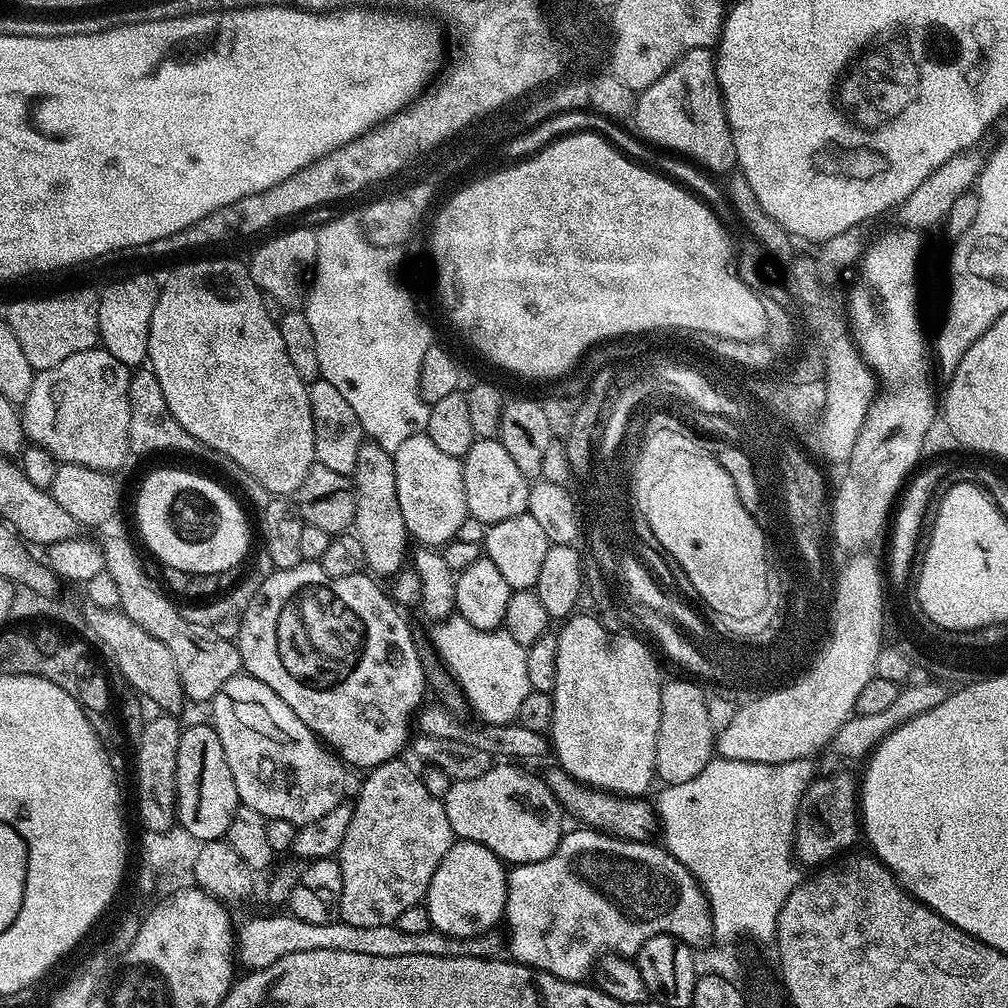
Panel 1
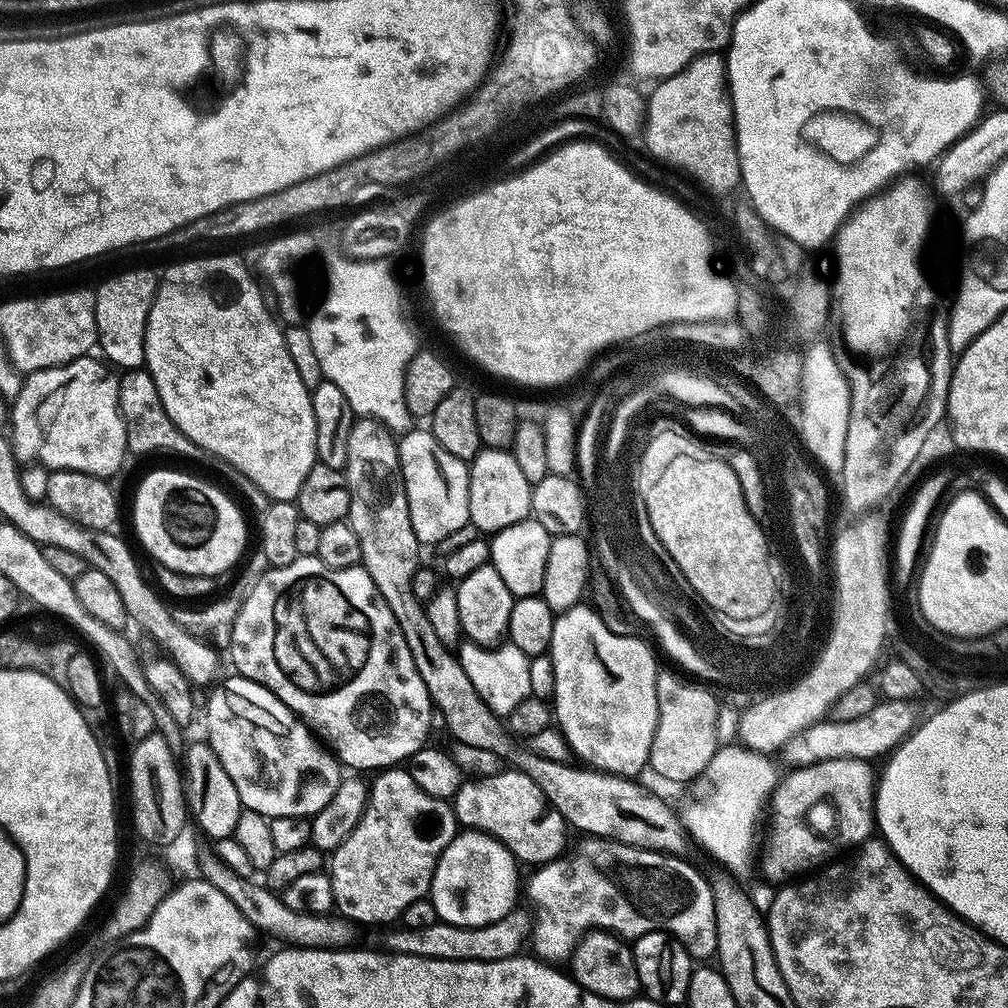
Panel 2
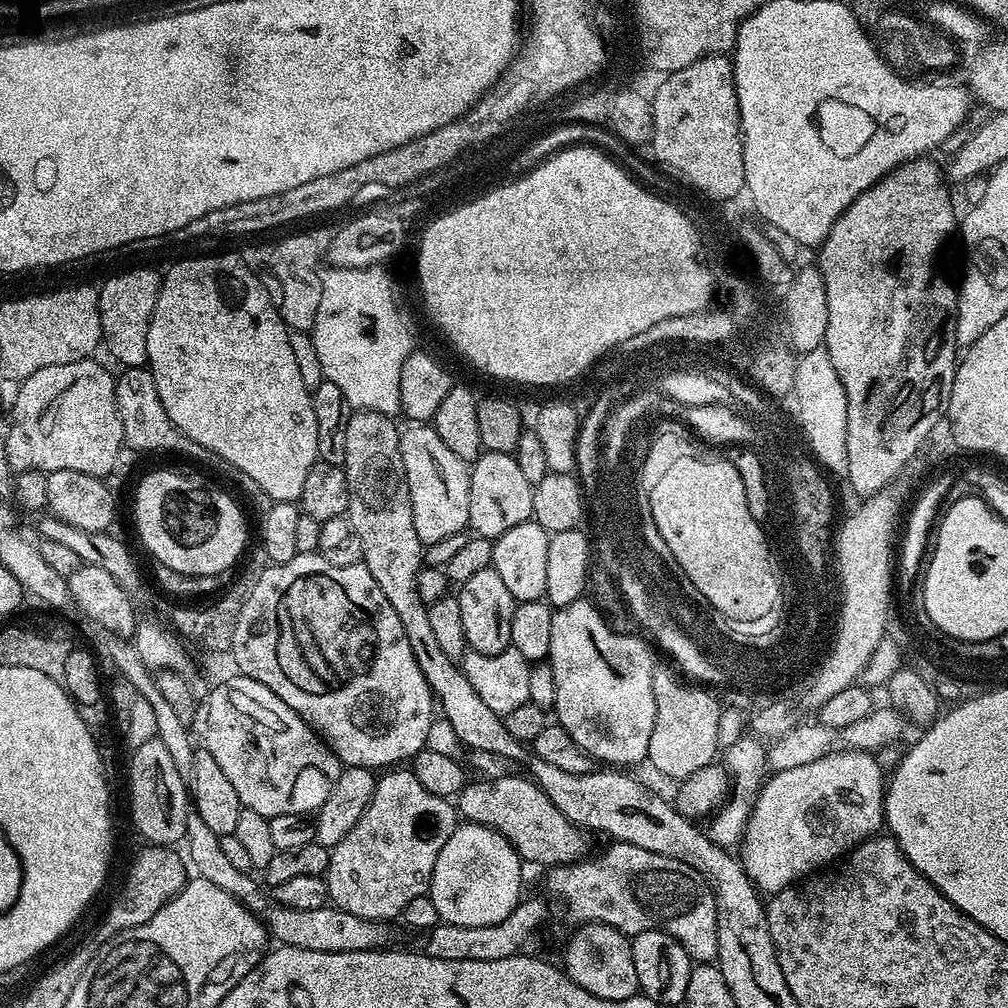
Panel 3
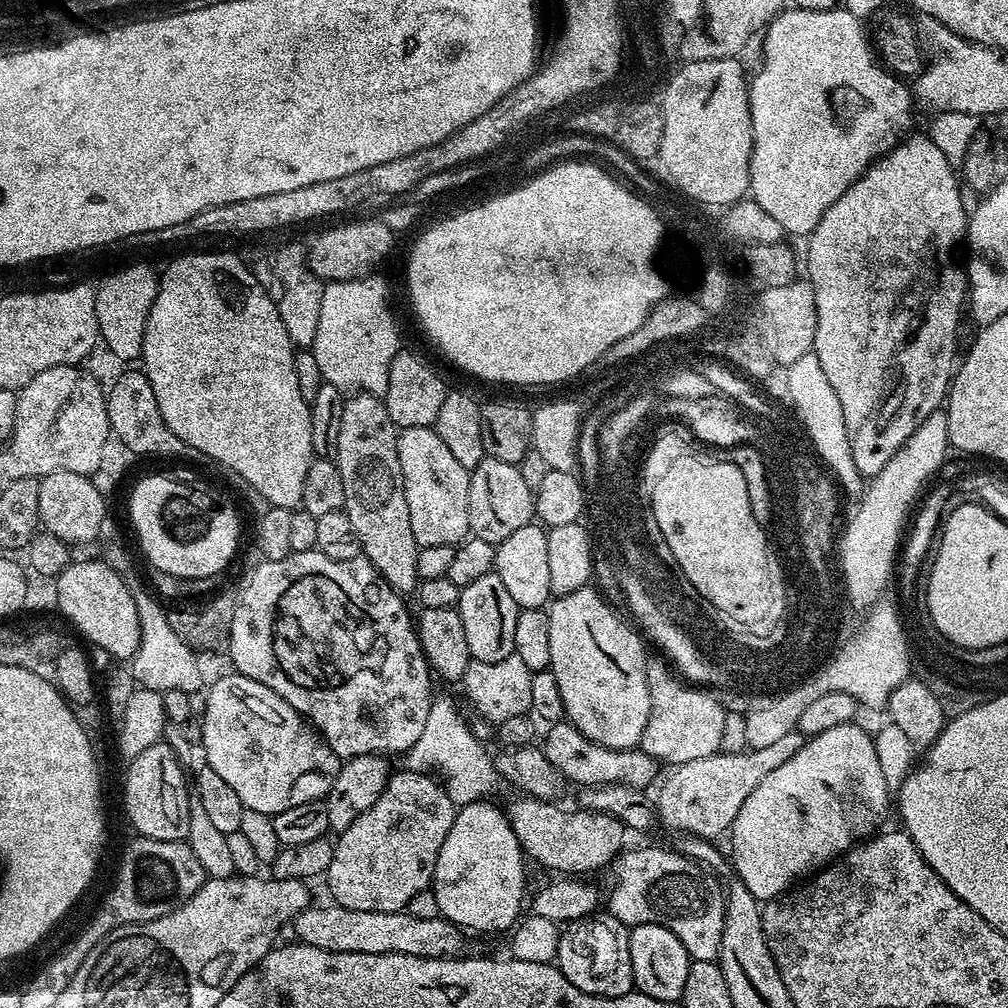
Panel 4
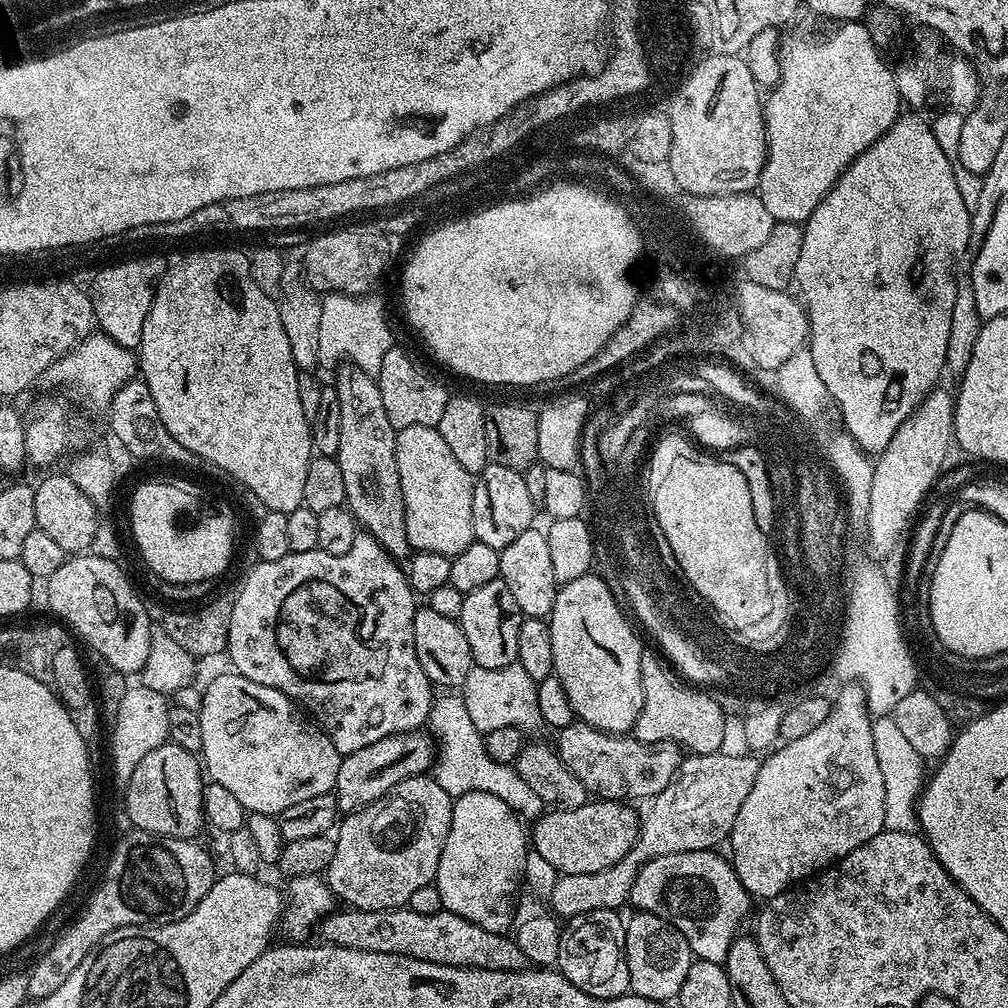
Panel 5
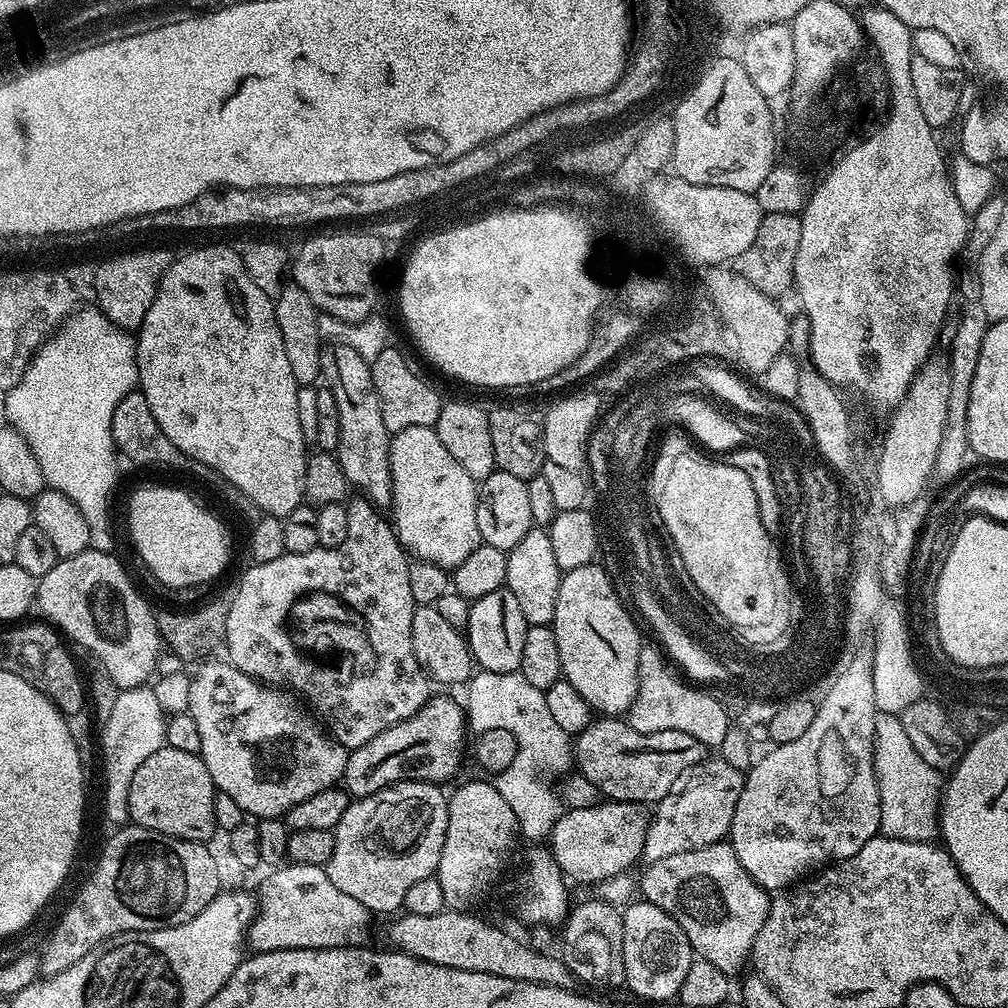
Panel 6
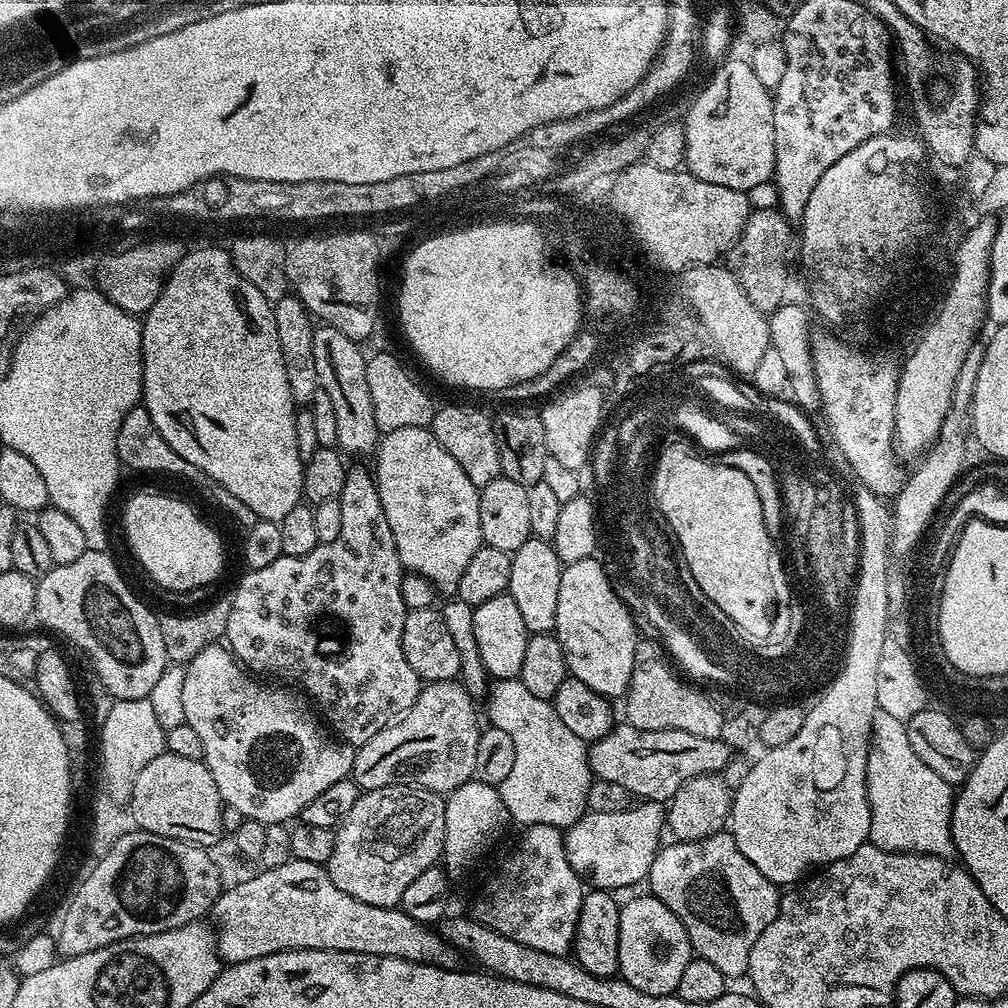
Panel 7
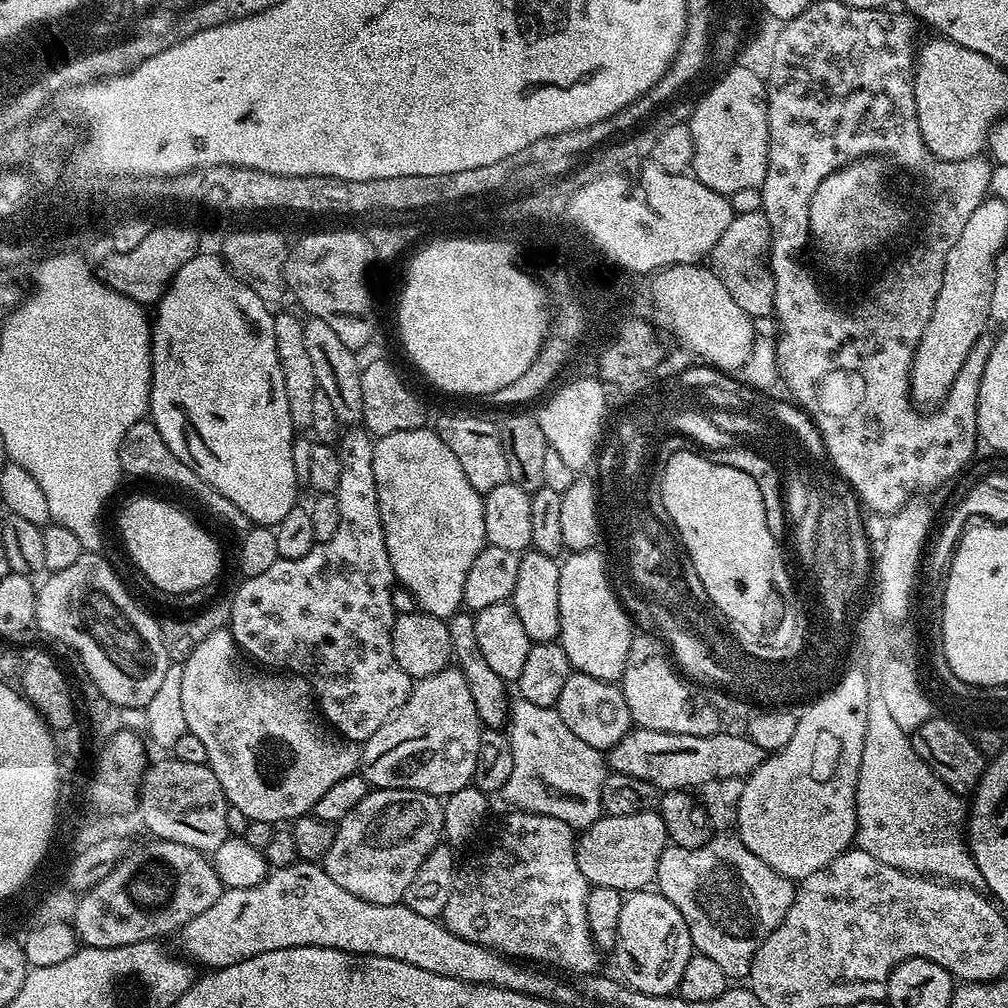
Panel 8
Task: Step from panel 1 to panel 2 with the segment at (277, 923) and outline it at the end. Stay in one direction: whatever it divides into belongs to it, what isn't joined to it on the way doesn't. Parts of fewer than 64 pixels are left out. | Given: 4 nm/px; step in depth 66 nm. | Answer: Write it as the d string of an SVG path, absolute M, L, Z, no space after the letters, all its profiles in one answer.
M514 910L490 926L454 926L437 922L422 930L410 930L403 926L388 926L380 936L379 947L389 954L406 954L435 960L453 960L454 962L498 962L510 958L525 947L531 931L531 917L527 911Z

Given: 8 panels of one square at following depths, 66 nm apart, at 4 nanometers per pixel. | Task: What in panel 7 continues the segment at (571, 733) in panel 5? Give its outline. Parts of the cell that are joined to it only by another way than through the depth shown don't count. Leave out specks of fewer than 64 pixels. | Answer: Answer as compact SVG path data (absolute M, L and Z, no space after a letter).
M627 722L617 723L602 738L591 741L588 749L588 761L595 779L622 786L629 797L661 802L671 800L672 795L690 778L720 774L733 756L733 749L722 739L698 738L698 734L686 734L686 730L638 730Z

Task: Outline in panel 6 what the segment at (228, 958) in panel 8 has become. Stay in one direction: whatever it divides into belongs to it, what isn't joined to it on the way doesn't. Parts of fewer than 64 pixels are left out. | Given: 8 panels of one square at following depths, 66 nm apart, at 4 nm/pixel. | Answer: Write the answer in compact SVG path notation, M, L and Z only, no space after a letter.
M285 863L277 867L264 880L258 892L258 907L252 917L252 924L246 933L246 944L253 953L273 952L274 950L306 950L307 948L358 948L369 943L368 927L374 920L373 913L368 911L362 902L342 894L334 882L330 882L327 871L318 866Z

